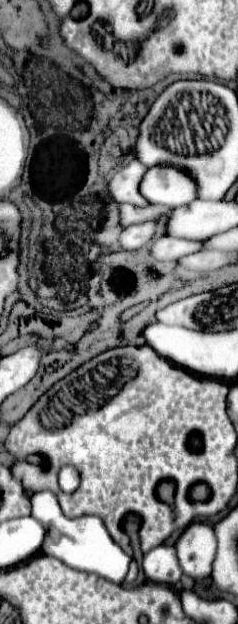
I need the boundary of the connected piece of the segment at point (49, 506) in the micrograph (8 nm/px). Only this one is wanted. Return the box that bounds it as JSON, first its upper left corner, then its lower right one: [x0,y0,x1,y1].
[31,492,131,584]

